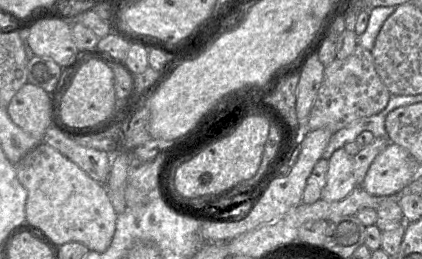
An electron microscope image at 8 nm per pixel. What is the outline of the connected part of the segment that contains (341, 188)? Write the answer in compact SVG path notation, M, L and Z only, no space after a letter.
M342 147L332 154L328 162L326 185L322 190L321 199L328 202L340 201L357 187L353 175L353 156Z

